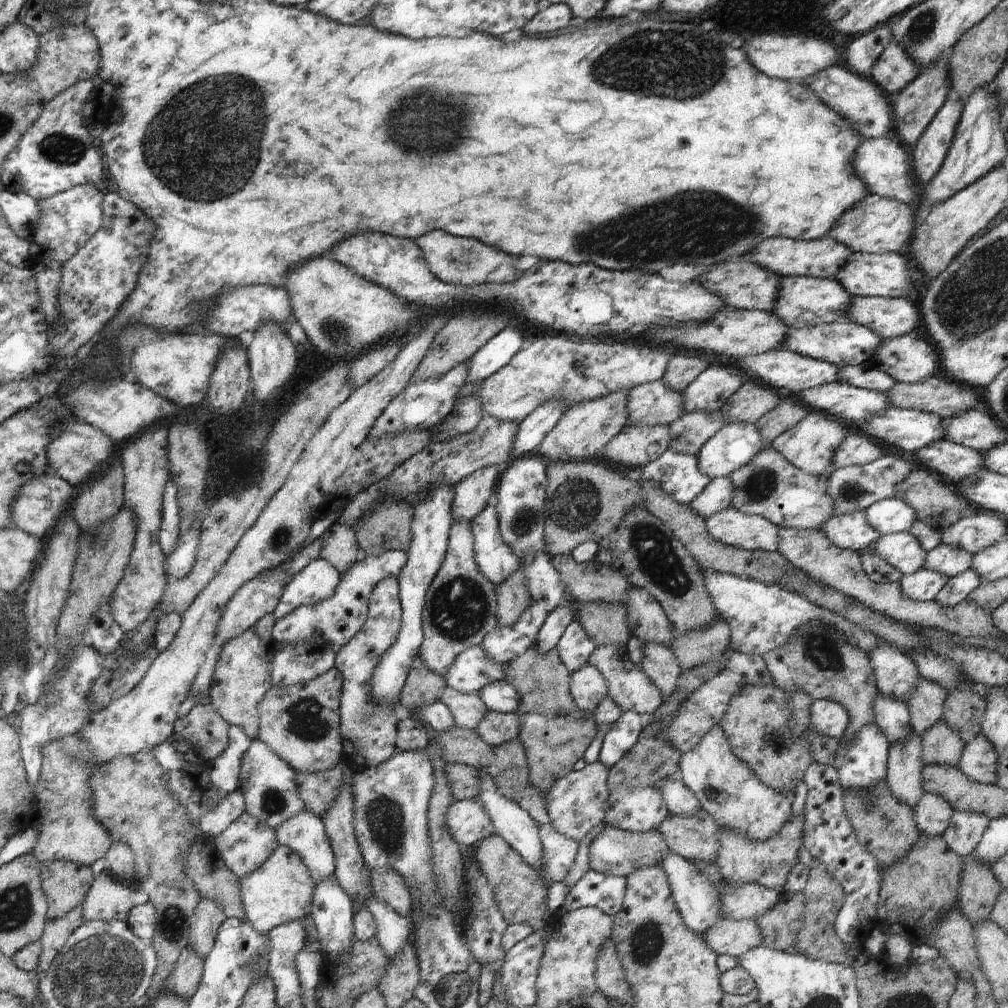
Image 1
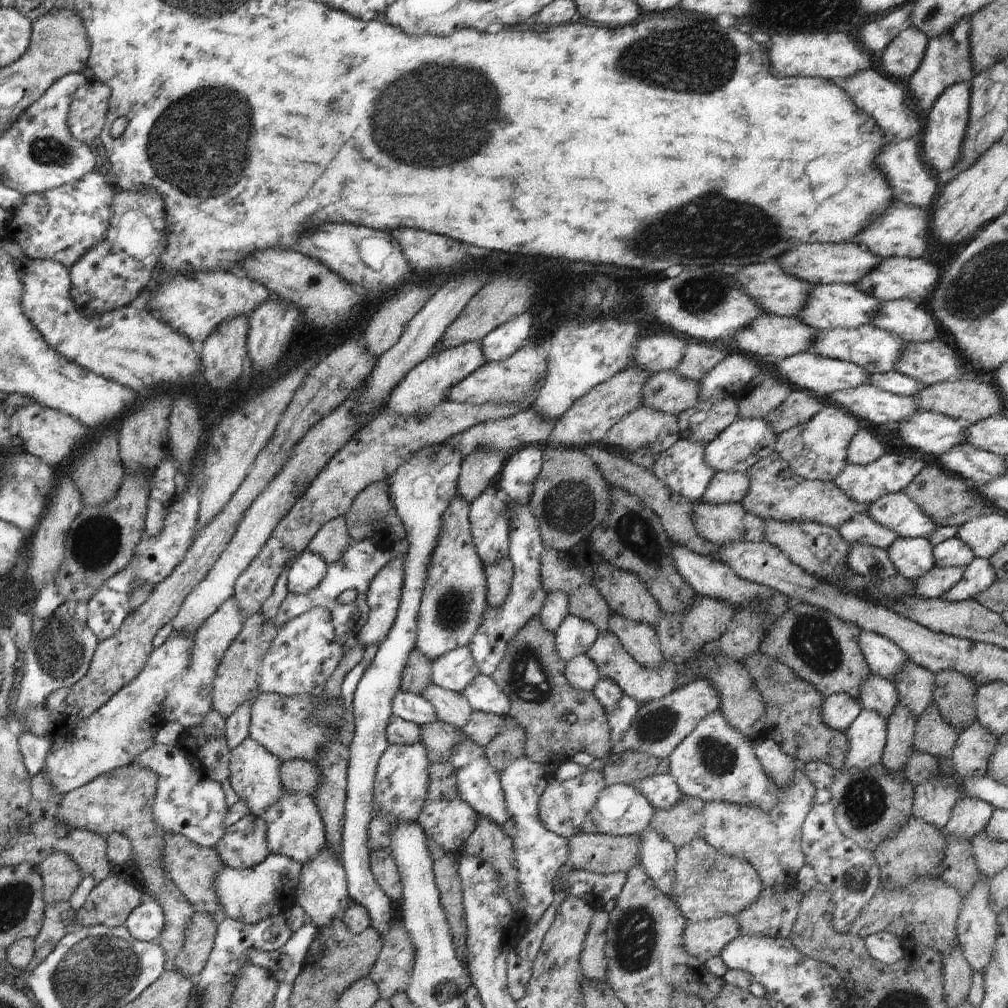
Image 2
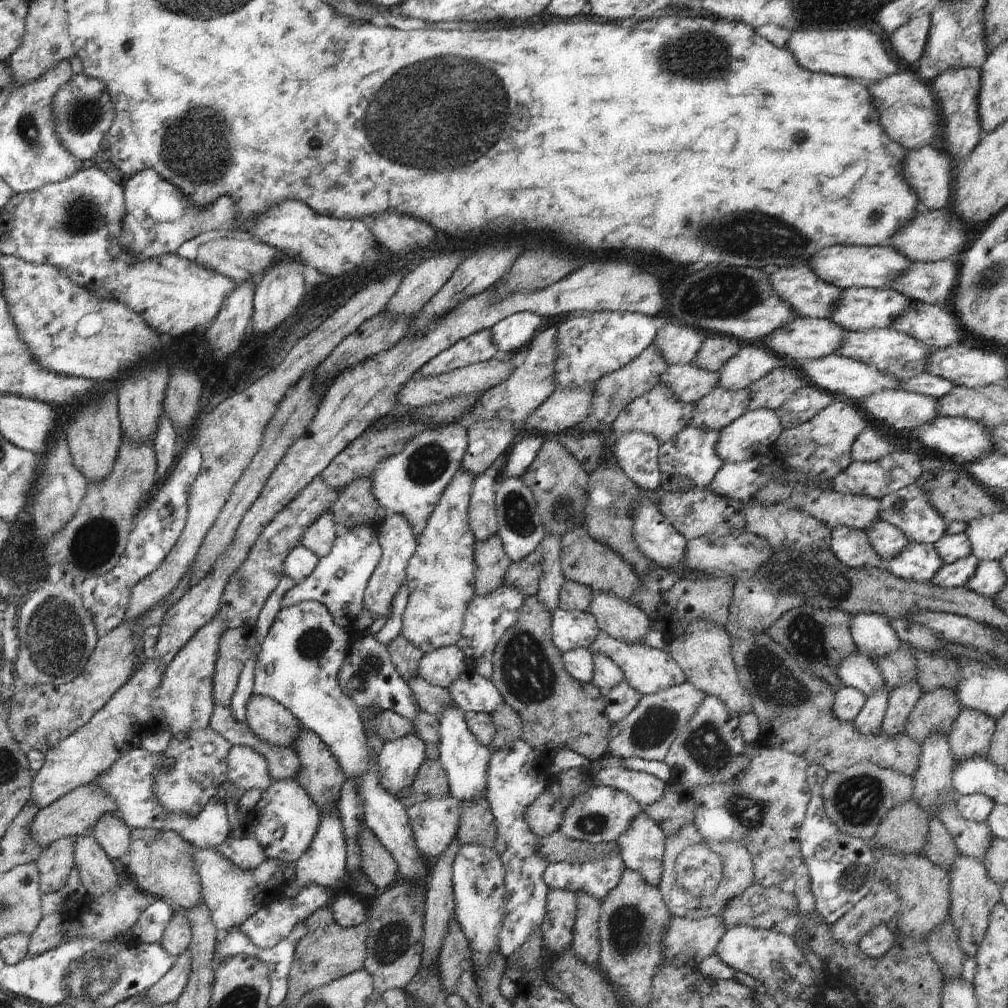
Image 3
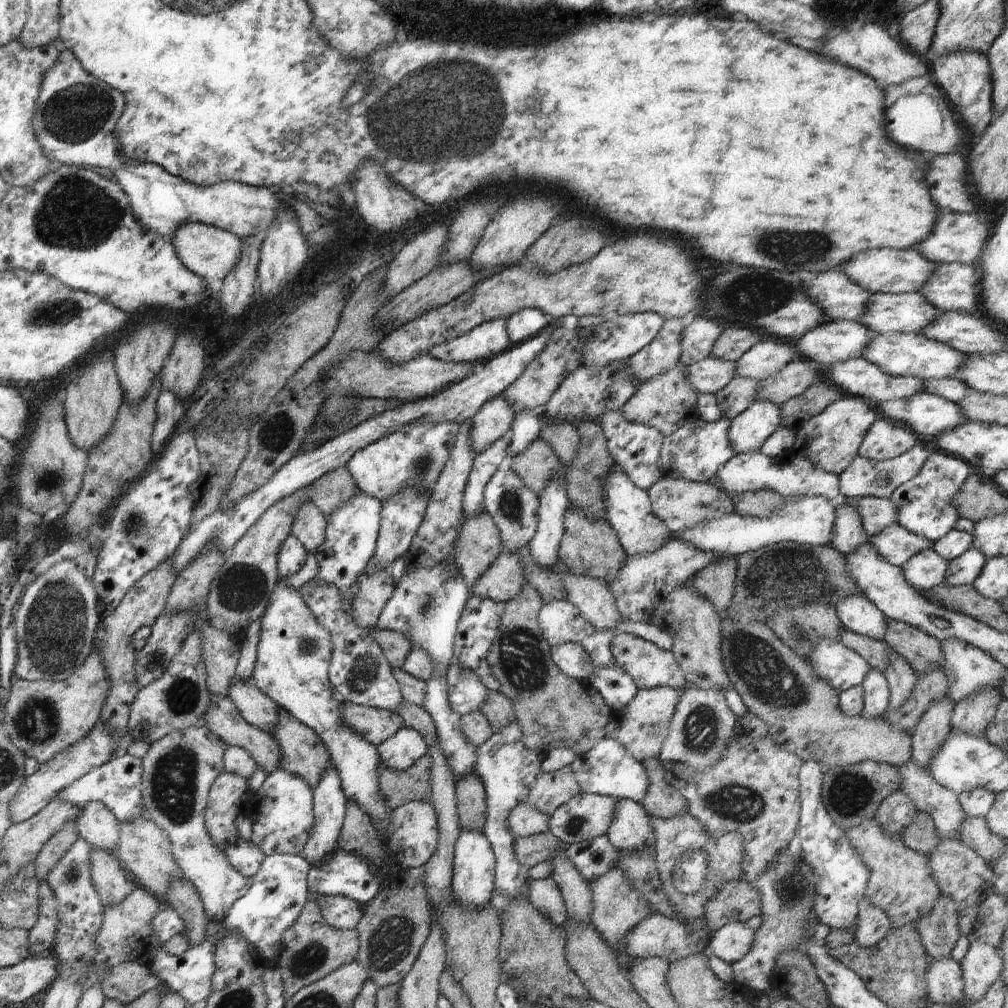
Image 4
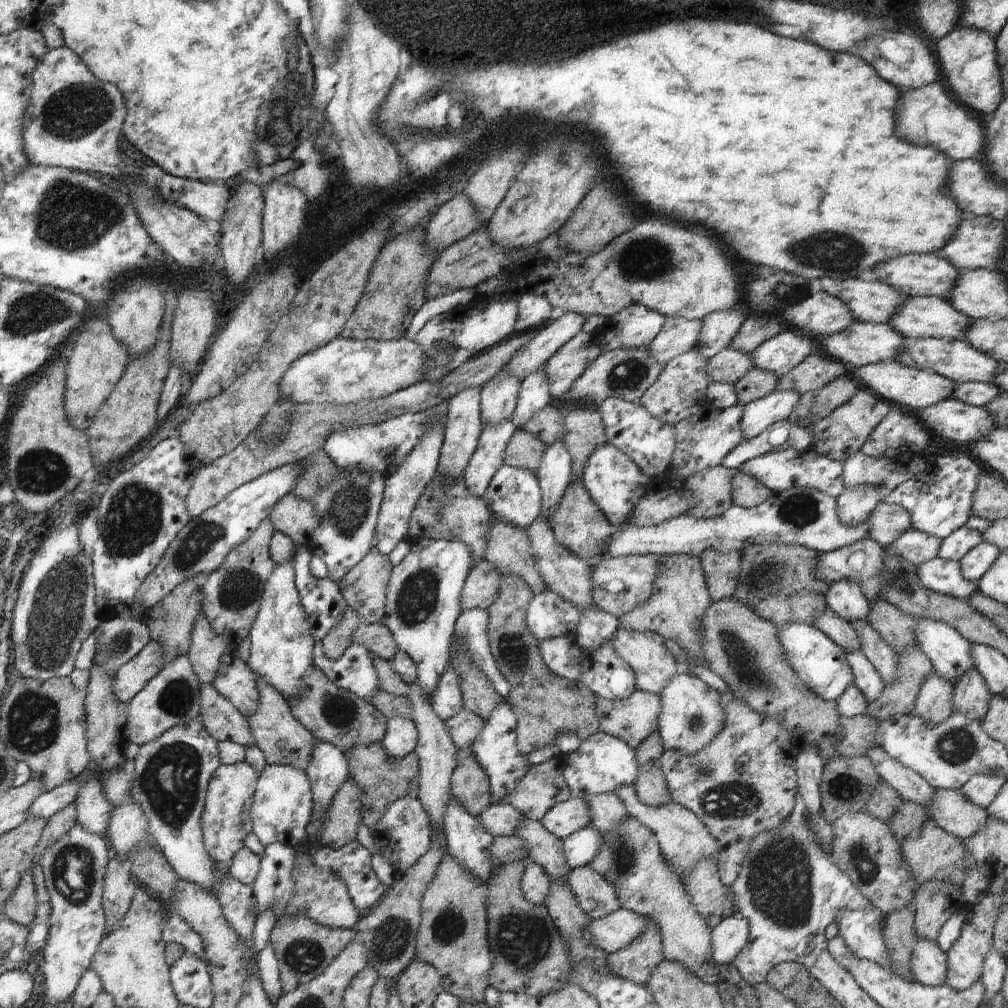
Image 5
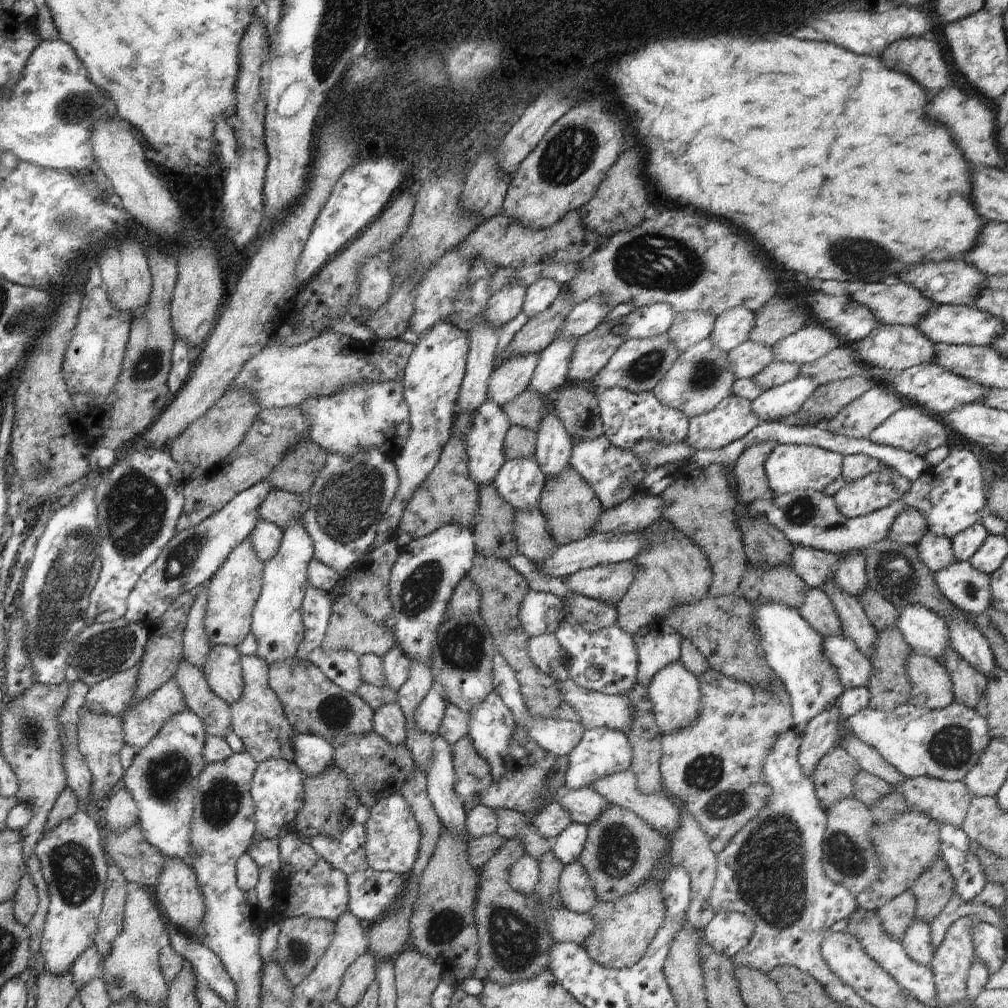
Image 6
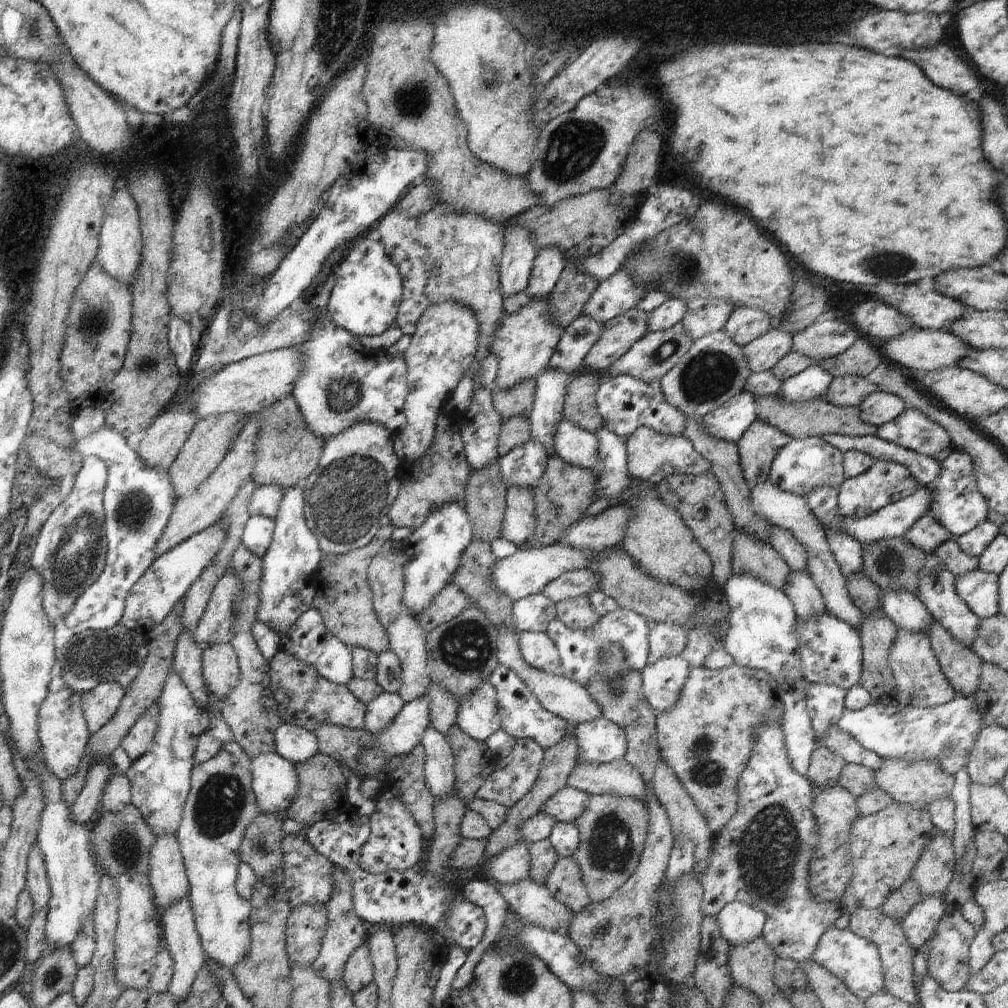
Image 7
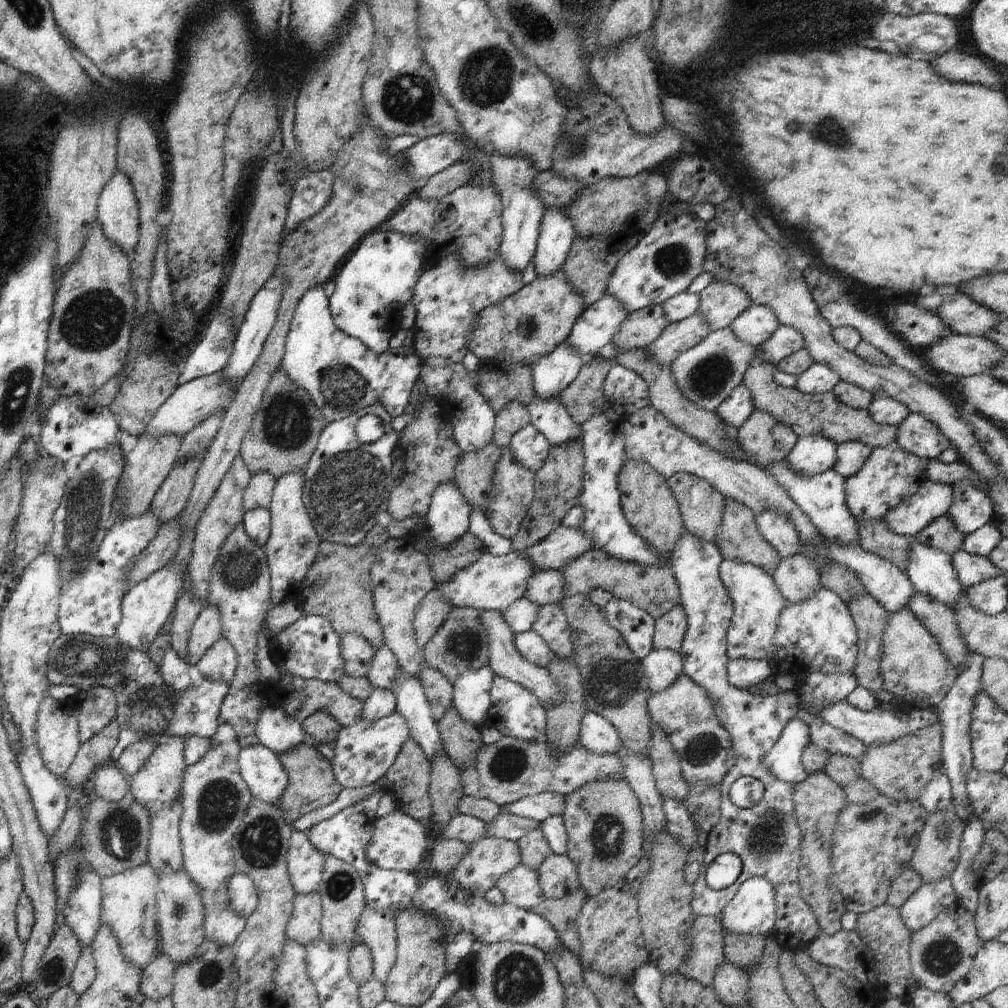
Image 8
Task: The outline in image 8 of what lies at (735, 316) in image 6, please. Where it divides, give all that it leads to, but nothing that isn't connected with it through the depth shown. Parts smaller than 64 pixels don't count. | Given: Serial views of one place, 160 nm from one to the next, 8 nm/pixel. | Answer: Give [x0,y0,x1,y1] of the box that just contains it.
[729,305,780,347]

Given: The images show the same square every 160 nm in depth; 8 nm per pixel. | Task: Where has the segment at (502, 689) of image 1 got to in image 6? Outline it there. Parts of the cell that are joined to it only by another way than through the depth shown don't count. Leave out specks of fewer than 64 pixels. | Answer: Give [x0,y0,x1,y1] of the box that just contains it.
[412,681,448,736]

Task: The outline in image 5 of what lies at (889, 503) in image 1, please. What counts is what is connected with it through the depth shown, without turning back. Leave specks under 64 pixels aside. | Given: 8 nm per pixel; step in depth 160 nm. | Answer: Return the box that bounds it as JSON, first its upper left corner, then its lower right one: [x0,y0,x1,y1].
[883,450,984,540]

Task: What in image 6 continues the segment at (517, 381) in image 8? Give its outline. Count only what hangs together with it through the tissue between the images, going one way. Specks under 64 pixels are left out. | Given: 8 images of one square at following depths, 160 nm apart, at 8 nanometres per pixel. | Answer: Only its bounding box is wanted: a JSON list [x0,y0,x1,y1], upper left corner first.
[501,390,546,433]

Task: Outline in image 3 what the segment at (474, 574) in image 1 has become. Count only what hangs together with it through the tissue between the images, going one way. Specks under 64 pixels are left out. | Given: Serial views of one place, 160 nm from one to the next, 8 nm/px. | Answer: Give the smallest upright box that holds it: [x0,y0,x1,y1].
[400,469,476,653]

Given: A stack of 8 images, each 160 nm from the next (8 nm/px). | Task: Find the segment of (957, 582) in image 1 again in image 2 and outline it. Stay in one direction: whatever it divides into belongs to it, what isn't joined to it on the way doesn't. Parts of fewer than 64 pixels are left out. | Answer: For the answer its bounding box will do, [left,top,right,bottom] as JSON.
[942,557,998,603]

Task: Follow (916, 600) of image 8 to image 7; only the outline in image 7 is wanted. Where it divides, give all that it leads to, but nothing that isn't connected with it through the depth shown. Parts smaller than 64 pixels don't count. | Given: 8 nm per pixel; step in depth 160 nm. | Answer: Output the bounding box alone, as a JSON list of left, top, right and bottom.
[928,620,981,695]

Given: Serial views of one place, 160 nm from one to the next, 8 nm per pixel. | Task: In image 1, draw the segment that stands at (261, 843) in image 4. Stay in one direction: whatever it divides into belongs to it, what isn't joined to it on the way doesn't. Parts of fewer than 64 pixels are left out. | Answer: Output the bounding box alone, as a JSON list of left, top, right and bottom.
[274,810,334,882]

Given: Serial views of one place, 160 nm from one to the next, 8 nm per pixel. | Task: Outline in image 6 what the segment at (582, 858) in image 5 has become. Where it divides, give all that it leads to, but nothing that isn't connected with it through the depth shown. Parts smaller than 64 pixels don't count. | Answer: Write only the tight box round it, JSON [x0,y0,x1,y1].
[553,821,588,865]

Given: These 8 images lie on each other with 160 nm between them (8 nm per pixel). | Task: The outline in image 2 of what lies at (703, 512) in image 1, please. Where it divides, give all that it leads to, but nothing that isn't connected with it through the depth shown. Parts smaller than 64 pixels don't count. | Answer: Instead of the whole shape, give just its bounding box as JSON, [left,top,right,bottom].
[700,471,750,505]

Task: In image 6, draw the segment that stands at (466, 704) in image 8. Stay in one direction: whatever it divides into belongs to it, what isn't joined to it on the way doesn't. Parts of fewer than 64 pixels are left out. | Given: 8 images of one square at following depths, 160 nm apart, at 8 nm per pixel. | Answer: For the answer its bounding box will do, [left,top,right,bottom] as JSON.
[468,690,514,780]

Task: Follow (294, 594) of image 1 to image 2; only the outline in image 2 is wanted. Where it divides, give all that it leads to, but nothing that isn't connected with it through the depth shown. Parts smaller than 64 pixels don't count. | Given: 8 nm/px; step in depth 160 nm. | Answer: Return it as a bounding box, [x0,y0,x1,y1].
[287,549,327,595]

